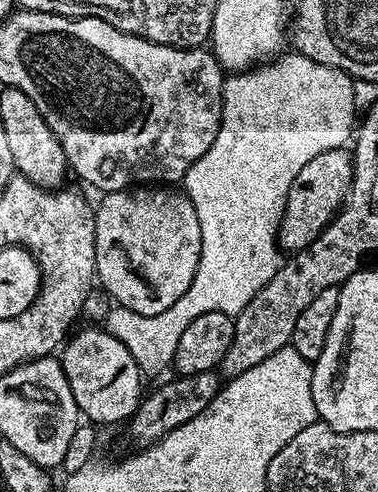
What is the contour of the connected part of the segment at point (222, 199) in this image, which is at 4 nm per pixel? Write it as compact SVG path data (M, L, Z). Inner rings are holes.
M288 54L285 58L276 57L266 64L232 73L223 79L223 111L217 140L213 140L209 152L205 152L201 160L193 163L181 183L187 199L193 208L197 208L197 221L201 223L201 260L197 264L197 276L193 276L193 284L189 284L185 296L165 308L165 312L157 312L157 316L141 316L141 312L133 312L118 304L107 311L105 328L129 348L129 356L133 356L140 375L172 369L177 340L181 340L185 328L189 328L197 316L205 316L205 312L239 314L245 304L249 304L249 300L273 280L285 261L279 245L279 225L297 172L301 172L313 156L344 149L352 141L357 126L357 109L351 75L317 64L304 54Z

